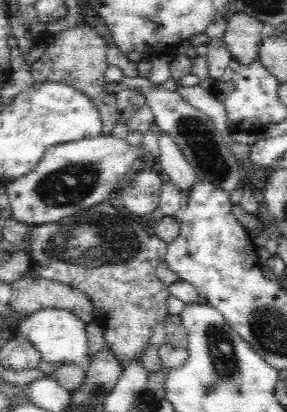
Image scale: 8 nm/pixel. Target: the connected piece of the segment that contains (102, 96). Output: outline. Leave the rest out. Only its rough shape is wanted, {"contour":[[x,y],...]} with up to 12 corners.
{"contour":[[88,23],[54,32],[31,66],[35,81],[92,100],[102,135],[119,122],[104,91],[107,43]]}

